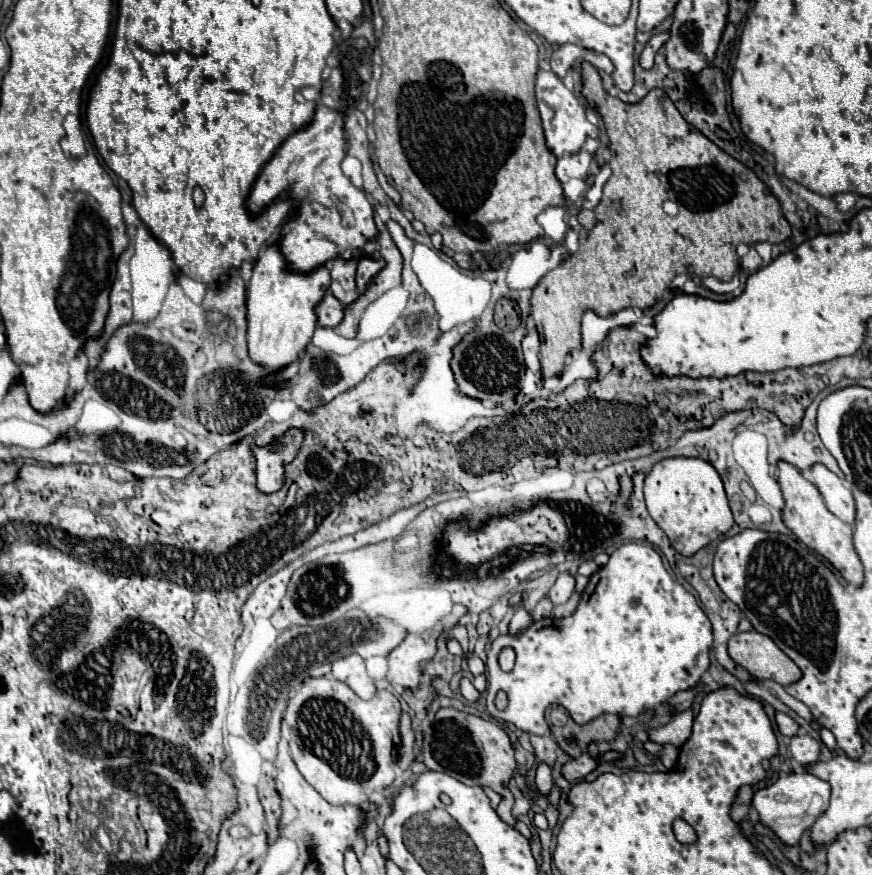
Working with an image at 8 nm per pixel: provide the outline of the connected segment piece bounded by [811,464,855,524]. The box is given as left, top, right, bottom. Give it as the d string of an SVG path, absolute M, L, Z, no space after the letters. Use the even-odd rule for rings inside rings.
M813 464L811 466L811 476L815 486L819 488L827 508L841 518L847 524L853 524L855 520L855 500L851 490L847 488L845 480L839 478L837 474L833 474L827 466L823 464Z

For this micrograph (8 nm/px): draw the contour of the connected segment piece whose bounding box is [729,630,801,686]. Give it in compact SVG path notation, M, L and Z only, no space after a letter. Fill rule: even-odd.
M737 632L735 636L729 638L729 656L733 658L735 664L743 666L751 676L755 678L769 678L775 680L781 686L793 684L801 678L801 670L793 664L793 660L789 660L789 656L785 656L777 644L773 644L773 640L769 640L769 636L761 636L759 632Z

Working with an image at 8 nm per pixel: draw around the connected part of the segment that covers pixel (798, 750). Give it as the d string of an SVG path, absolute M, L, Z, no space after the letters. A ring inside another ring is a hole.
M809 734L793 736L789 750L801 766L807 766L807 764L813 764L813 762L819 760L819 742L813 740Z

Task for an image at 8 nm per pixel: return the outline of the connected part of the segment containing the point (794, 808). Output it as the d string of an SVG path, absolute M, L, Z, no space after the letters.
M801 770L801 772L789 774L789 776L781 776L771 786L755 790L751 806L759 812L759 822L763 826L771 828L783 844L795 846L799 842L799 838L803 836L803 832L809 830L811 824L815 822L815 818L821 816L825 812L825 808L829 806L829 794L831 794L831 788L827 782Z

